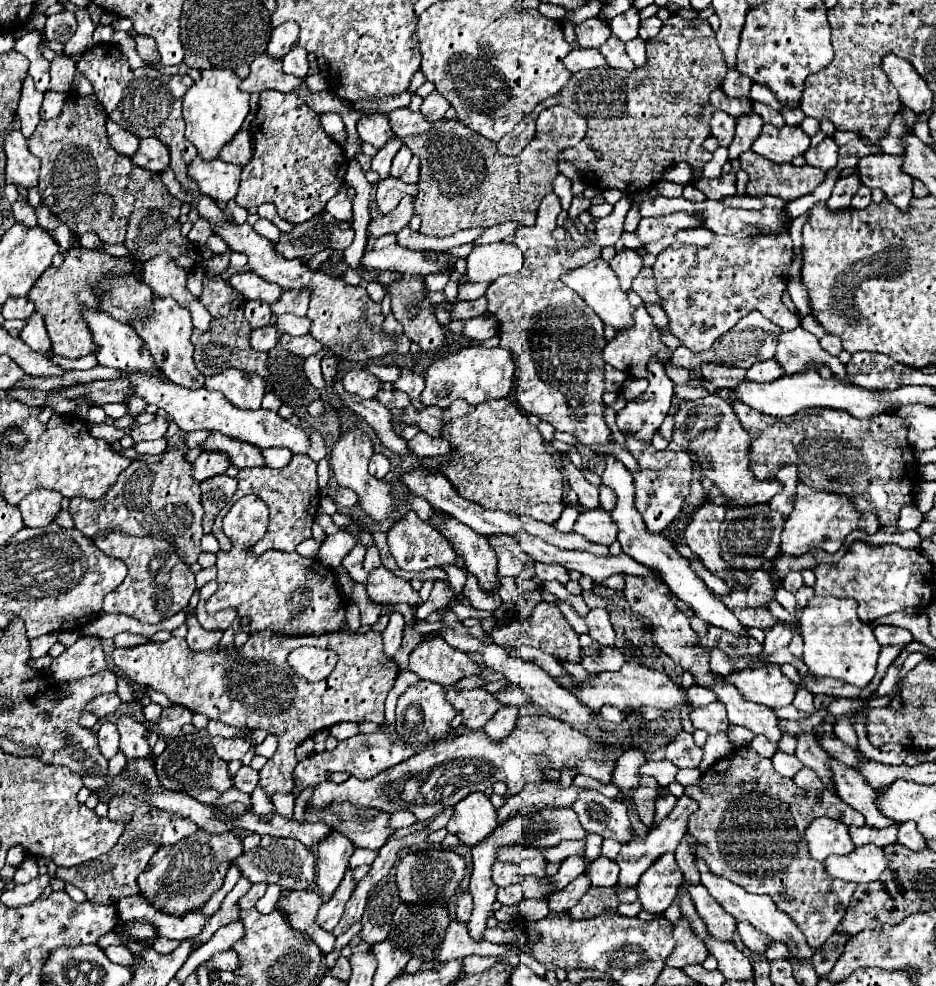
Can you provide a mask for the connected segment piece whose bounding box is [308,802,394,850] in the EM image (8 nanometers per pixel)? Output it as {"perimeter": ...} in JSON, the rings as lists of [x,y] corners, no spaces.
{"perimeter":[[[332,804],[326,810],[308,808],[308,814],[320,818],[328,826],[338,826],[358,848],[380,850],[386,838],[394,832],[386,826],[390,814],[374,808],[360,808],[346,804]]]}

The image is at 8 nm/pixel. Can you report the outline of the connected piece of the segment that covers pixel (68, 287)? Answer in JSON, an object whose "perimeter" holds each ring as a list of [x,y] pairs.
{"perimeter":[[[70,248],[66,252],[66,260],[60,268],[50,266],[42,278],[32,286],[28,298],[34,302],[36,312],[40,312],[46,320],[46,328],[52,340],[52,352],[64,358],[82,358],[86,354],[96,354],[96,346],[92,342],[92,334],[82,318],[80,306],[94,306],[98,308],[98,300],[94,298],[94,292],[90,286],[102,278],[102,274],[108,274],[110,270],[130,270],[136,278],[140,278],[140,272],[134,268],[134,264],[126,258],[114,258],[100,250],[86,250],[86,248]]]}

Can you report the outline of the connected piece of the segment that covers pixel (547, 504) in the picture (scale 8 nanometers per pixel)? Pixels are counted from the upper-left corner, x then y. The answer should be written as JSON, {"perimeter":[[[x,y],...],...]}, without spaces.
{"perimeter":[[[510,398],[488,400],[476,406],[456,400],[442,412],[442,438],[450,442],[452,452],[440,464],[440,472],[462,498],[486,510],[530,516],[546,524],[554,524],[560,518],[564,510],[562,472],[554,456],[548,454],[538,428],[528,422],[526,414]]]}

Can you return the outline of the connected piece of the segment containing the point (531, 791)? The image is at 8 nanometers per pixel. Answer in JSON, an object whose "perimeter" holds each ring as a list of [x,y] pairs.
{"perimeter":[[[544,782],[540,786],[536,784],[526,784],[522,792],[506,800],[506,806],[498,810],[498,820],[504,822],[510,818],[510,814],[516,814],[522,810],[524,814],[534,814],[542,810],[542,806],[572,806],[572,800],[578,798],[578,792],[582,788],[578,786],[568,786],[562,788],[560,782]]]}

